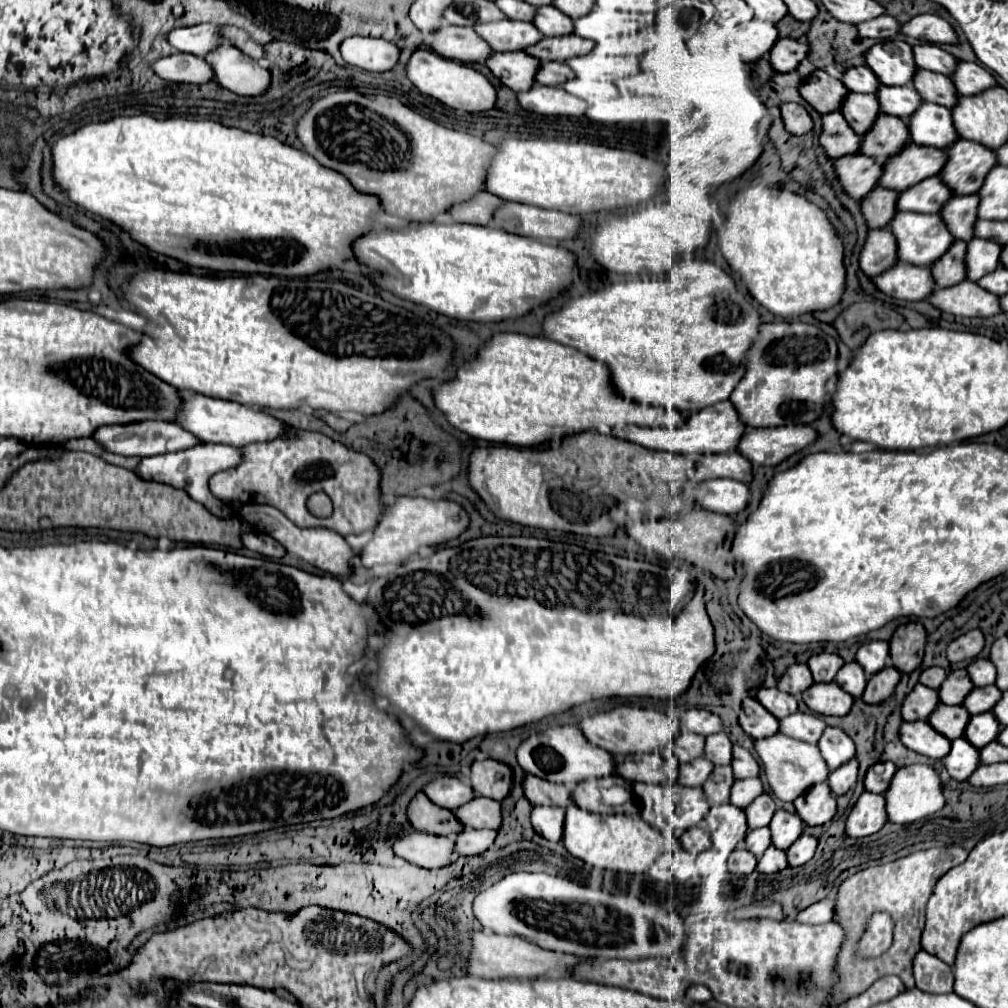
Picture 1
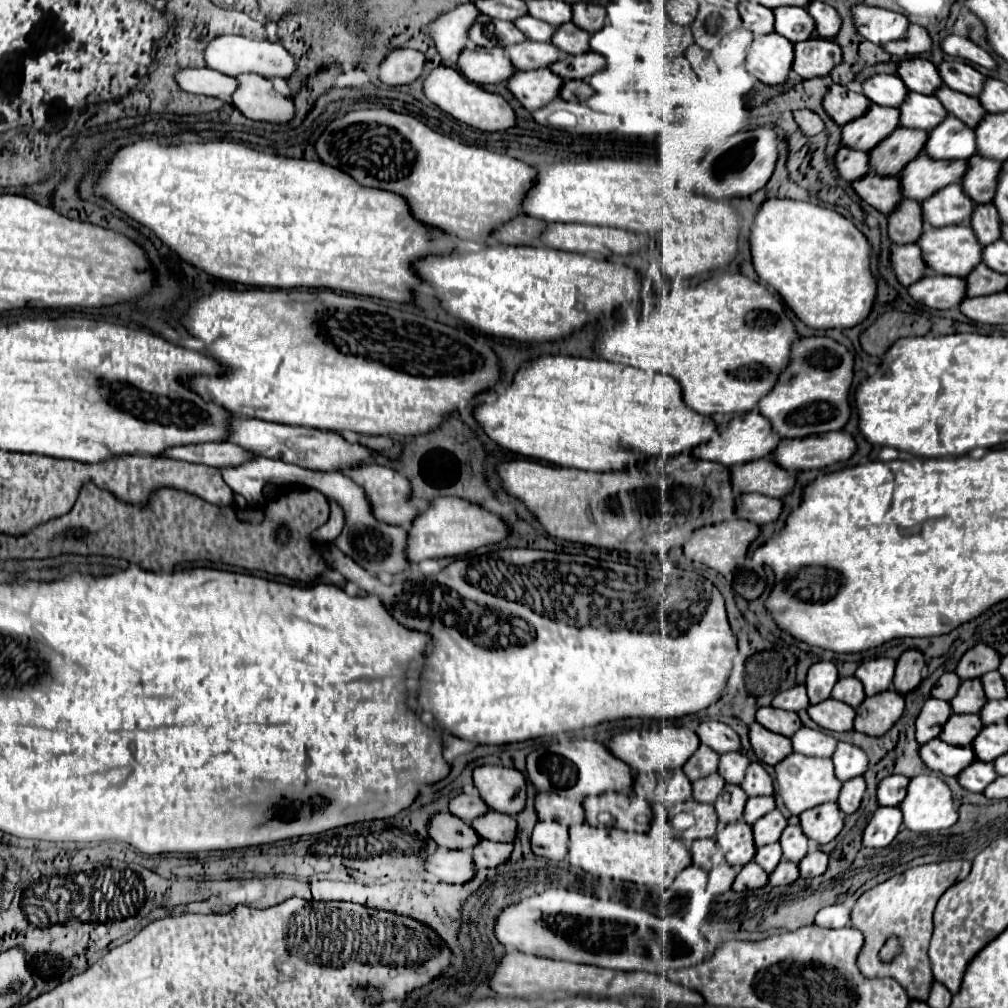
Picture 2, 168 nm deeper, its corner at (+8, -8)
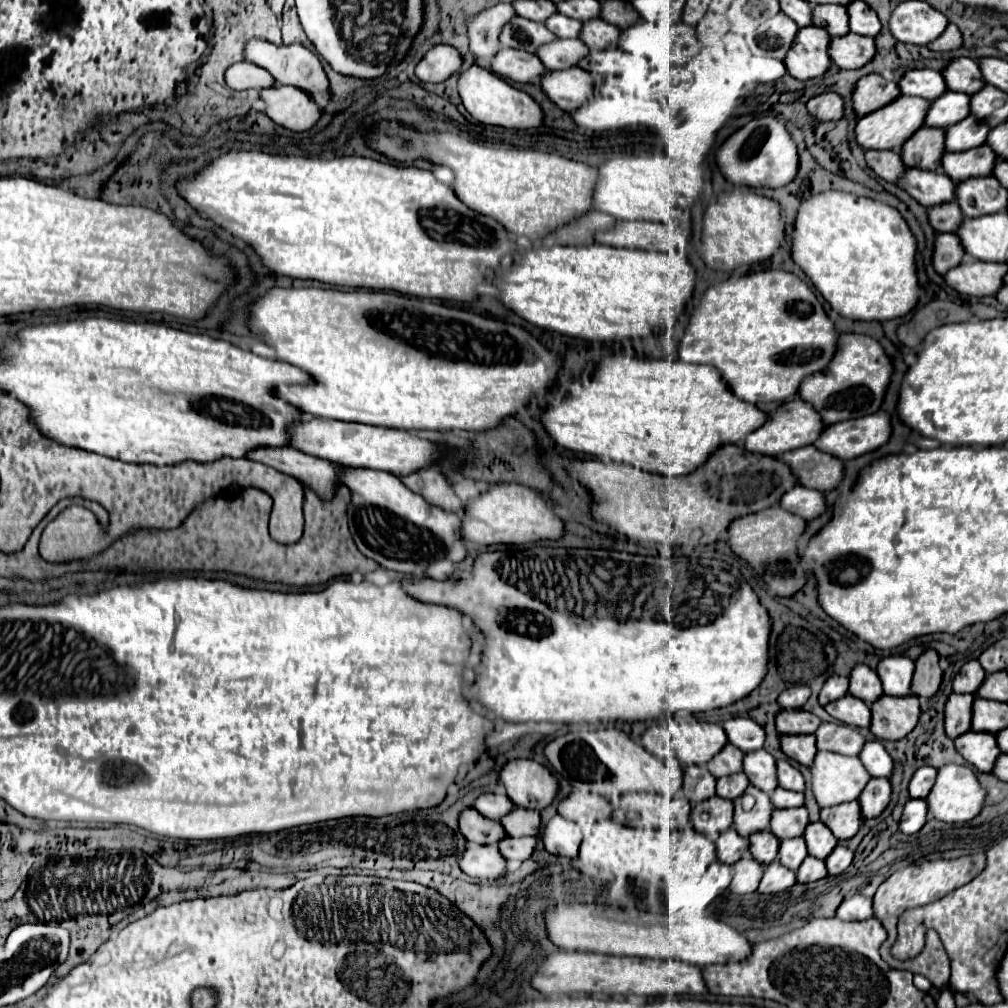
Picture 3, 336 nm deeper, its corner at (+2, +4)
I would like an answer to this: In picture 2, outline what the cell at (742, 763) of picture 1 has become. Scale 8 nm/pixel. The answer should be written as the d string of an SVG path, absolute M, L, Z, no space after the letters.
M751 763L751 765L749 765L741 789L745 789L745 793L747 793L749 797L775 795L773 777L765 771L765 767L763 767L761 763Z

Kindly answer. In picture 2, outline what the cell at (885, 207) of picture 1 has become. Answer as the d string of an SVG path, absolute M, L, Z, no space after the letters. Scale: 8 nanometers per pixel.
M901 201L901 205L889 217L889 237L893 243L915 243L923 233L925 221L921 221L921 211L917 201Z

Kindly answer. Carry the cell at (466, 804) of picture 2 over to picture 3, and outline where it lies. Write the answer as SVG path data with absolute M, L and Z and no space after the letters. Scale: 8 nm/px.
M483 793L475 799L473 807L487 819L499 819L503 815L507 815L513 809L511 799L507 799L505 795L495 795L495 793Z

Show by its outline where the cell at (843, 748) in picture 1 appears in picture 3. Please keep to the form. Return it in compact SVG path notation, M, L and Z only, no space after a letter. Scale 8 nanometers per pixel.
M865 741L859 759L863 761L867 773L873 777L889 777L893 771L893 759L879 741Z

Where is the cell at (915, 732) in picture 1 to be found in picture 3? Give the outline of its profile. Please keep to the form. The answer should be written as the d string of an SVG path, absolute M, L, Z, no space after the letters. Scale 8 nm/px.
M967 731L959 737L953 739L955 749L963 755L963 759L971 765L975 765L979 771L989 773L995 757L1001 753L999 747L995 745L995 735L993 733L975 733Z

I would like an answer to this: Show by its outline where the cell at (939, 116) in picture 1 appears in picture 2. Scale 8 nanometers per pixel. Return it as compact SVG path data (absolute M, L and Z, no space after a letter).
M953 115L929 133L925 145L925 153L937 159L969 159L975 151L975 131Z

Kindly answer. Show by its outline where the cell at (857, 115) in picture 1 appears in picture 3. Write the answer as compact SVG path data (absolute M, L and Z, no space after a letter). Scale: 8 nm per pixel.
M899 95L895 101L891 101L889 105L863 115L857 119L855 125L855 139L863 149L891 149L891 151L899 151L903 141L907 141L907 137L911 137L911 133L915 133L915 129L919 129L923 125L923 113L927 111L927 99L921 97L907 97L907 95Z

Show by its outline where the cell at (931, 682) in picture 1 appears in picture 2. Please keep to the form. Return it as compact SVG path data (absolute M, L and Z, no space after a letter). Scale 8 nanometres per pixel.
M945 673L945 675L937 681L937 685L933 687L931 695L937 697L937 699L945 699L945 701L949 701L949 699L955 697L959 685L961 685L961 679L959 679L955 673Z

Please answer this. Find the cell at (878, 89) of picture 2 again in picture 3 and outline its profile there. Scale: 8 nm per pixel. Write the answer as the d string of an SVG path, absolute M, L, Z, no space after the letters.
M909 69L903 77L899 77L897 85L903 95L917 95L923 99L939 97L939 93L947 91L941 73L933 69Z

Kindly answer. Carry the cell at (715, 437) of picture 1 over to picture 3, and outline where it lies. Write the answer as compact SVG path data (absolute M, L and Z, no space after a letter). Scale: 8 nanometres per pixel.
M793 399L785 405L779 405L775 411L771 411L769 419L759 429L755 429L753 433L749 433L745 437L743 447L751 453L761 453L761 455L775 457L775 455L781 455L785 451L811 445L815 441L817 433L821 433L821 429L823 429L823 423L819 421L819 415L811 409L811 405L803 403L801 399Z

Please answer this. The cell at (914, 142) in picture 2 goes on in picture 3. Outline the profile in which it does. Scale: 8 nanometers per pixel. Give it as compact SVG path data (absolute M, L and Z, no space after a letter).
M923 125L921 129L917 129L901 147L903 165L935 171L935 165L939 165L939 153L945 151L943 133L945 129L939 127Z

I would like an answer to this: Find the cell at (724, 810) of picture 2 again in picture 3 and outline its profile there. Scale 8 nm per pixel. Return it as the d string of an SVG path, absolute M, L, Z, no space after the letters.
M749 785L741 797L733 799L733 805L735 805L733 827L741 837L769 829L769 817L773 809L769 793L763 793L761 789Z

